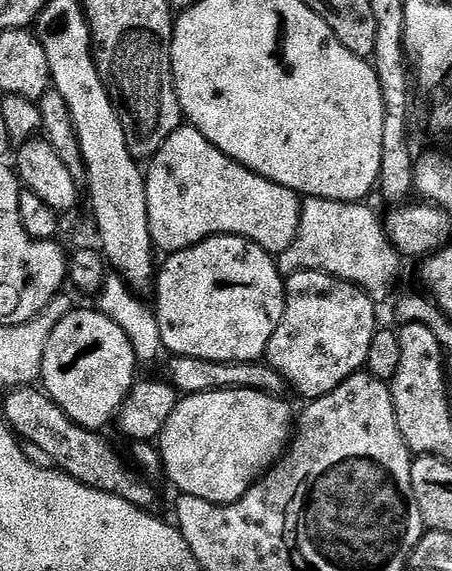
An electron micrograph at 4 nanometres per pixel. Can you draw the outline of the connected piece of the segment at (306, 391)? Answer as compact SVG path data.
M324 271L288 275L285 290L285 313L269 341L265 361L281 373L292 392L304 395L307 401L320 399L366 368L369 345L377 330L377 303L359 287Z

